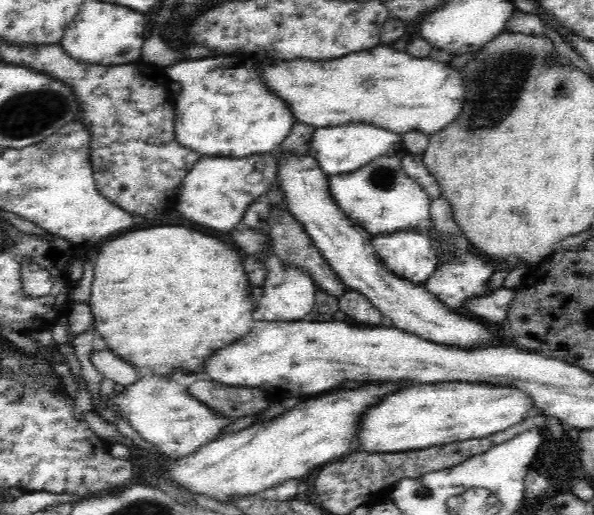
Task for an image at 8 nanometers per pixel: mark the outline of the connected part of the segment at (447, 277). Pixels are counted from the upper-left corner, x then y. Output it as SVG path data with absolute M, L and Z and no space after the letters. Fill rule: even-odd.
M474 253L462 254L457 262L442 264L437 266L435 272L425 281L426 289L436 296L436 299L447 305L448 308L465 311L463 303L466 297L474 297L475 295L488 295L490 291L486 289L486 281L488 277L494 273L496 265L486 261L484 256L474 255Z

